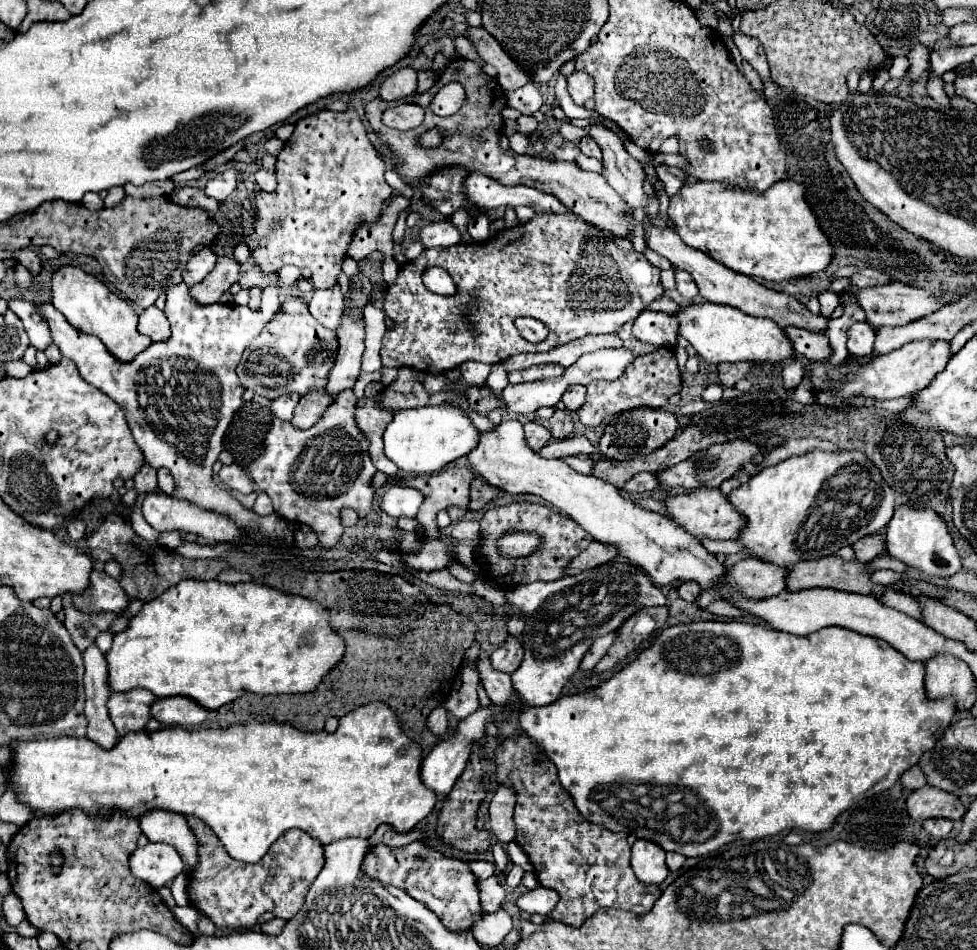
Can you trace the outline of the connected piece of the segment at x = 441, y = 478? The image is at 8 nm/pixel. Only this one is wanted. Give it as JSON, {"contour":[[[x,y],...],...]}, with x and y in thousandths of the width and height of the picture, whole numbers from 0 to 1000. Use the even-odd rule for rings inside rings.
{"contour":[[[455,491],[453,495],[449,495],[445,499],[410,503],[410,505],[406,505],[406,509],[423,512],[435,520],[435,528],[426,546],[433,553],[434,561],[437,564],[446,566],[450,564],[446,552],[447,539],[455,537],[458,533],[468,533],[468,535],[478,537],[484,503],[486,503],[486,499],[482,493]]]}

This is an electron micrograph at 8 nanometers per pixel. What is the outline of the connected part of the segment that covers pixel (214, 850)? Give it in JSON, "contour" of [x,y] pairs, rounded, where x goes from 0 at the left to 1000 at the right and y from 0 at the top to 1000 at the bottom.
{"contour":[[[191,861],[191,865],[204,884],[204,912],[193,920],[193,947],[195,947],[195,954],[200,954],[214,968],[218,968],[218,973],[224,979],[257,977],[263,973],[263,966],[271,960],[279,960],[284,966],[298,968],[308,958],[314,937],[316,937],[318,928],[324,924],[324,920],[333,907],[331,905],[331,888],[327,884],[318,882],[310,874],[296,874],[275,893],[275,899],[267,907],[249,909],[230,897],[228,888],[218,878],[218,874],[214,869],[210,869],[208,865],[204,865],[204,861]]]}

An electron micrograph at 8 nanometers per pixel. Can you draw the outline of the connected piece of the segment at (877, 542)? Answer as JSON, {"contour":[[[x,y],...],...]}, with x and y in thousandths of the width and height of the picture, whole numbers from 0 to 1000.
{"contour":[[[898,562],[881,566],[873,577],[875,577],[875,583],[877,583],[879,592],[889,592],[896,585],[900,585],[900,583],[906,581],[906,573],[902,571],[902,564],[898,564]]]}

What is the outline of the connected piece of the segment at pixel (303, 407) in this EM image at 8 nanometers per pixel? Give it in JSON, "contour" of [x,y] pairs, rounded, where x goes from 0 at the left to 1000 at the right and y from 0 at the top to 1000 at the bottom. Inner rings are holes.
{"contour":[[[327,411],[322,415],[312,415],[306,421],[304,429],[302,429],[302,436],[298,440],[298,446],[304,448],[306,453],[318,451],[320,446],[327,444],[327,440],[339,427],[339,423],[341,423],[341,417],[335,415],[333,411]]]}

